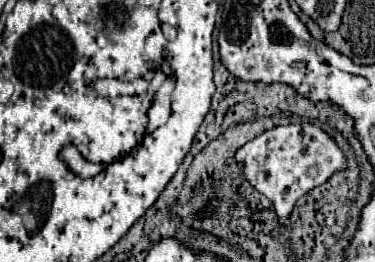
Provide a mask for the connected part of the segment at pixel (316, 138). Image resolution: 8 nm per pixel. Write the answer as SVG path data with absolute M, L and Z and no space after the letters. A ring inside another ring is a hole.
M289 124L267 130L241 147L235 154L235 160L243 164L245 178L273 202L275 212L279 216L279 226L289 226L293 204L303 194L325 184L335 172L347 170L347 158L345 154L341 154L341 148L335 144L333 138L329 138L321 128L313 124ZM287 184L289 190L285 190Z

